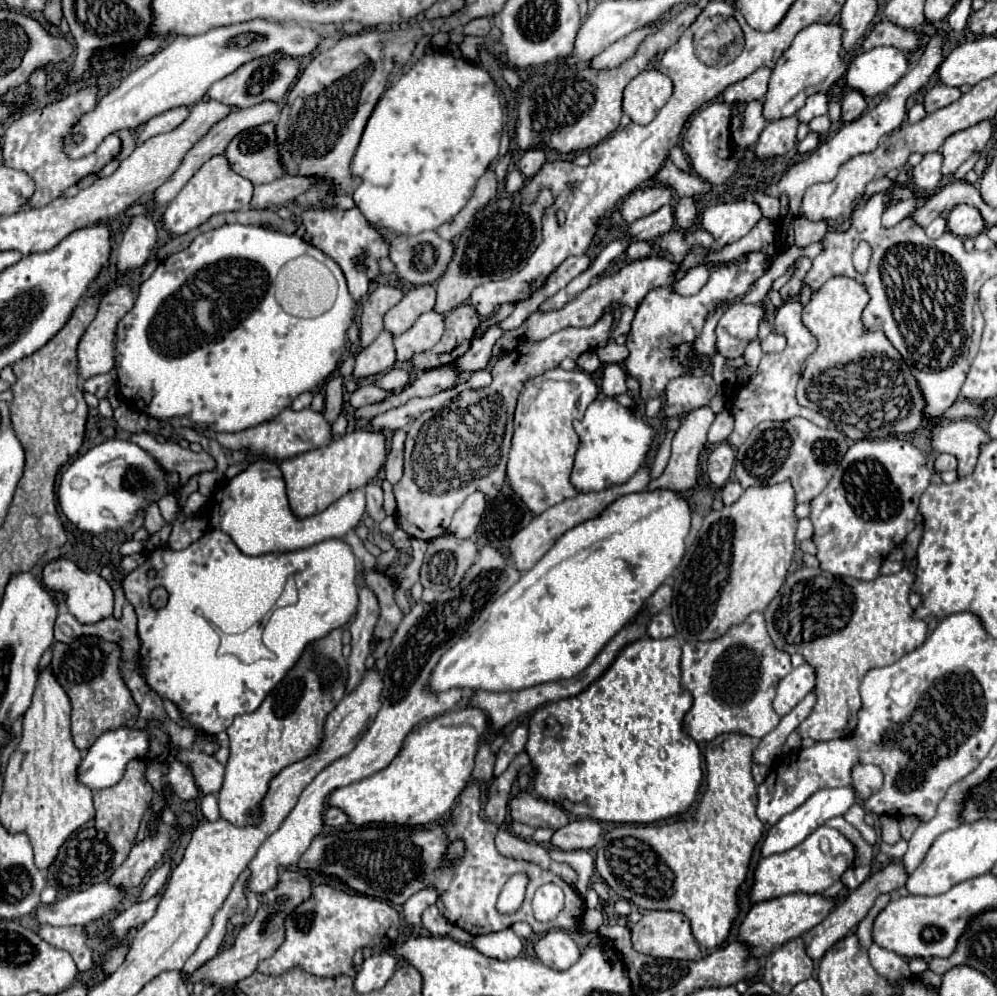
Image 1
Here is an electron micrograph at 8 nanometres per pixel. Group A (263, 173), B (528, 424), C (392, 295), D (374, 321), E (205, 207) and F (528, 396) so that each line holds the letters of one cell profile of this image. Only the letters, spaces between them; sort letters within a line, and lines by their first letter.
A
B F
C D
E

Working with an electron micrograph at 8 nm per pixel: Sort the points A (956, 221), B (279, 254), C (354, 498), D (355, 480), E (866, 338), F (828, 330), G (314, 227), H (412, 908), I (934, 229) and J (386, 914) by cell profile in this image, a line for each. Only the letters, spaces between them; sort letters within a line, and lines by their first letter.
A
B
C
D
E F
G
H
I
J

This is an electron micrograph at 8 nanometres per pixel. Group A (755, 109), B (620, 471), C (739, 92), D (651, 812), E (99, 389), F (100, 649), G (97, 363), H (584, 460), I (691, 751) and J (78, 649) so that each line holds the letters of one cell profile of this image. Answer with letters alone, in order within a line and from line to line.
A
B H
C
D I
E
F J
G

